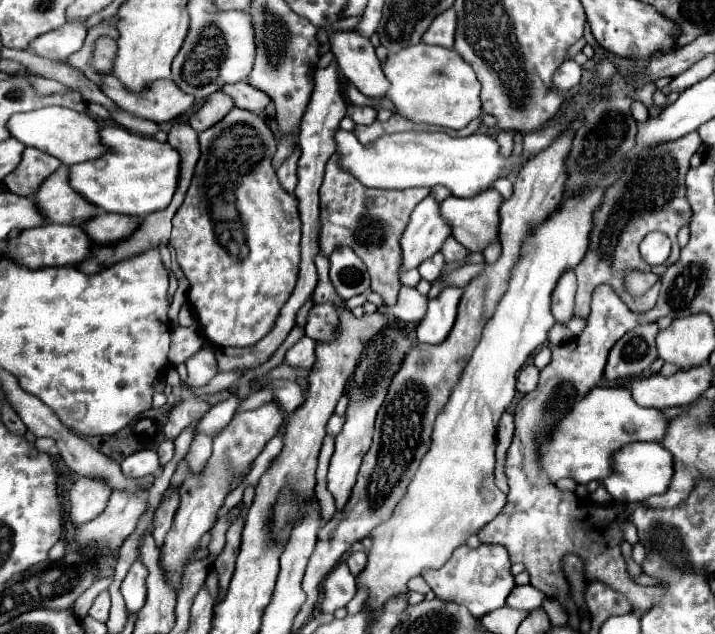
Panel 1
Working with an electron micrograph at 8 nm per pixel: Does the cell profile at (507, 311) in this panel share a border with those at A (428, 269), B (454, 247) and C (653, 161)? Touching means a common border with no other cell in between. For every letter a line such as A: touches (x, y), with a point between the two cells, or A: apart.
A: apart
B: apart
C: touches (592, 218)

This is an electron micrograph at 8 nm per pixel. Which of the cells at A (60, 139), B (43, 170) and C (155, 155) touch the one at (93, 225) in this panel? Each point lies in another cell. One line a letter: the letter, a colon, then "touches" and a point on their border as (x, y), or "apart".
A: apart
B: apart
C: touches (121, 213)

